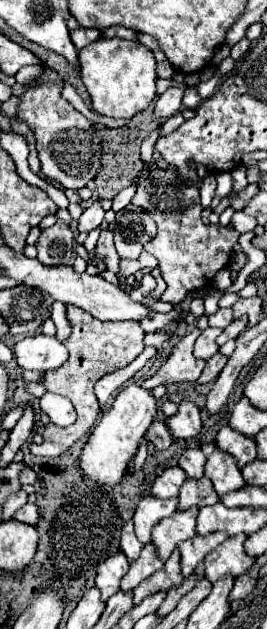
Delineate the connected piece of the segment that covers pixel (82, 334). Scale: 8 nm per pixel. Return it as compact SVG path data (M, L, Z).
M67 305L67 319L71 323L71 335L63 343L69 349L69 359L59 369L47 371L41 379L43 379L43 385L47 391L63 395L63 397L71 397L71 403L77 411L77 421L69 427L57 427L53 423L45 425L43 443L29 447L31 455L35 455L35 457L59 457L79 437L83 437L89 431L89 427L97 421L99 411L101 411L99 401L93 393L95 383L103 375L113 373L121 367L127 367L145 347L143 345L145 333L137 321L99 321L91 313L87 313L75 305Z

